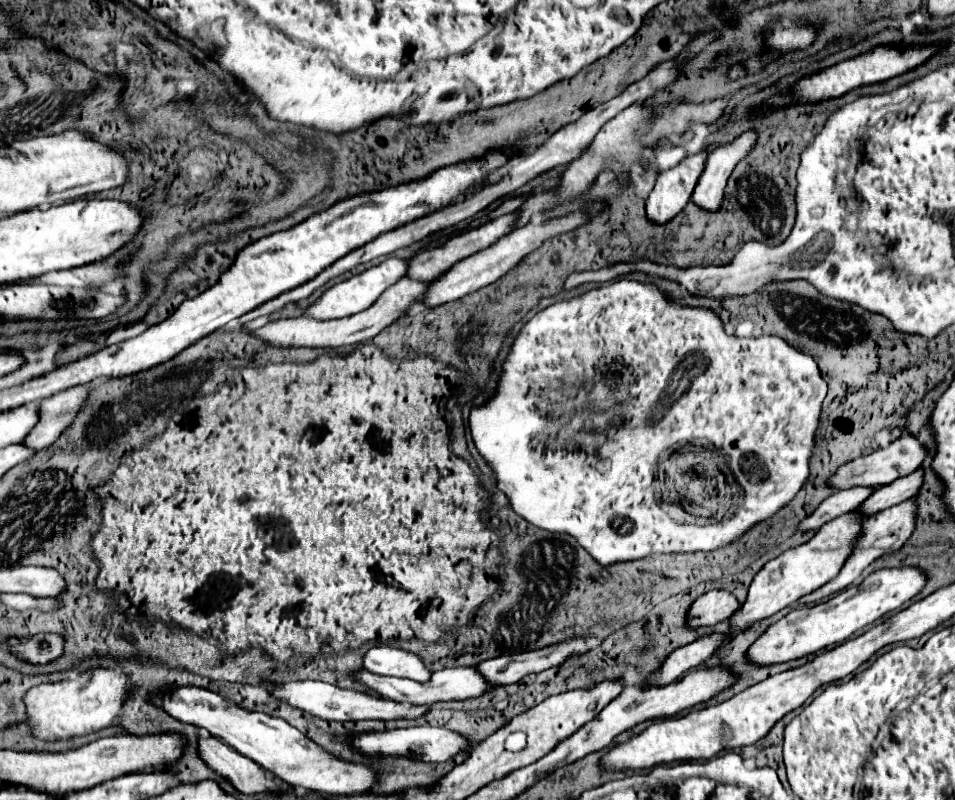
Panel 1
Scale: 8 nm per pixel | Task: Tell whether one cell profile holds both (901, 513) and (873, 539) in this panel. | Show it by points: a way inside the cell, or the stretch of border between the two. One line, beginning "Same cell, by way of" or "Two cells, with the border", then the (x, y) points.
Same cell, by way of (872, 538)

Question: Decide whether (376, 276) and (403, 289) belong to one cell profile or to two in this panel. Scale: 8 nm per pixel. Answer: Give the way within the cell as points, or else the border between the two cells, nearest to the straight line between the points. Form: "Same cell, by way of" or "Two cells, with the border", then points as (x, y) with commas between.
Two cells, with the border (308, 317), (324, 321), (363, 312), (375, 303), (384, 290), (392, 287), (392, 284), (395, 284), (400, 278), (407, 275)

